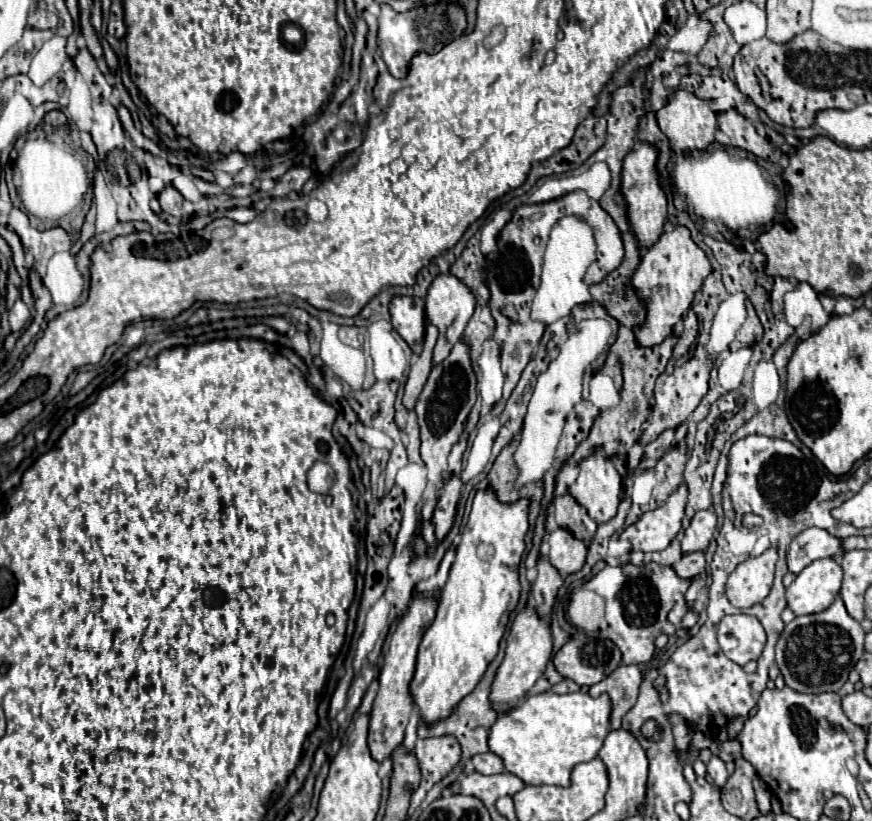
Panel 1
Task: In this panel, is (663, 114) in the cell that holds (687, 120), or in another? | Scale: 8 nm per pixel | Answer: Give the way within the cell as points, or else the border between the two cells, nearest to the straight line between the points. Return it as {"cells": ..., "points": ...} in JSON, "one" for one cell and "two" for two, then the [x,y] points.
{"cells":"one","points":[[675,120]]}

